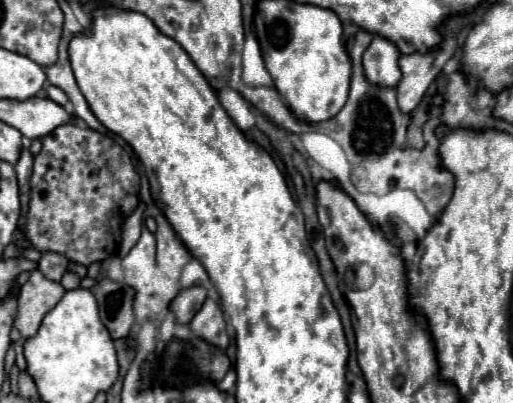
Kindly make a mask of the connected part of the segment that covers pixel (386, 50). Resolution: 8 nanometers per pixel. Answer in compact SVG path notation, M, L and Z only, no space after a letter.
M374 37L364 53L366 77L370 77L370 81L374 81L376 85L394 87L402 77L398 59L400 59L400 51L394 43L382 37Z

